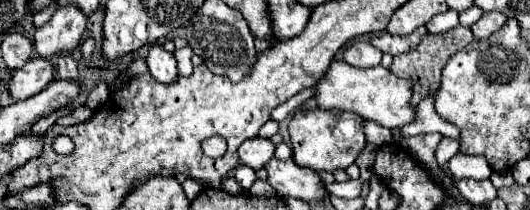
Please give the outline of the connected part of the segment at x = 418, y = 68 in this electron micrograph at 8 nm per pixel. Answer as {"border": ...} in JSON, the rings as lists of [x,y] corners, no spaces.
{"border":[[[460,25],[454,27],[454,29],[450,29],[450,31],[446,31],[446,33],[442,33],[442,35],[432,35],[432,33],[428,33],[428,35],[422,39],[422,43],[420,43],[414,51],[408,51],[408,53],[404,53],[404,55],[396,55],[396,57],[394,57],[394,65],[392,65],[390,71],[392,71],[394,75],[398,75],[398,77],[408,79],[408,81],[414,83],[412,103],[418,105],[422,99],[434,95],[436,89],[440,87],[440,73],[442,73],[442,67],[446,65],[446,61],[448,61],[454,53],[462,51],[462,49],[464,49],[468,43],[472,43],[472,41],[474,41],[474,35],[472,35],[470,27],[460,27]]]}

